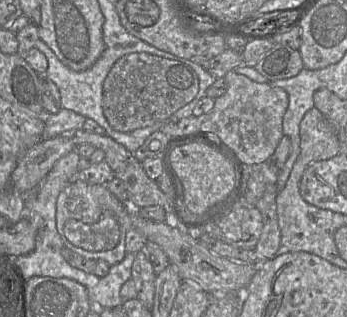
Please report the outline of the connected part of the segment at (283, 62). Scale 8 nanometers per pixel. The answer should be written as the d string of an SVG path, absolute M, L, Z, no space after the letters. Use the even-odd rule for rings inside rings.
M275 44L254 68L267 79L278 80L296 76L304 64L299 50Z

